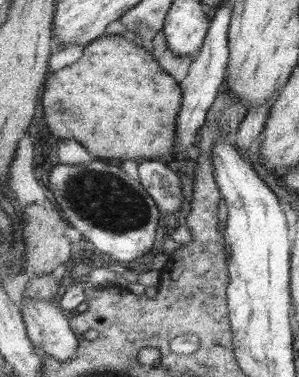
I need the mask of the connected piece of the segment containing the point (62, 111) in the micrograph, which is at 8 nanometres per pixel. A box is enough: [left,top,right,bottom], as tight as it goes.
[41,35,182,165]

